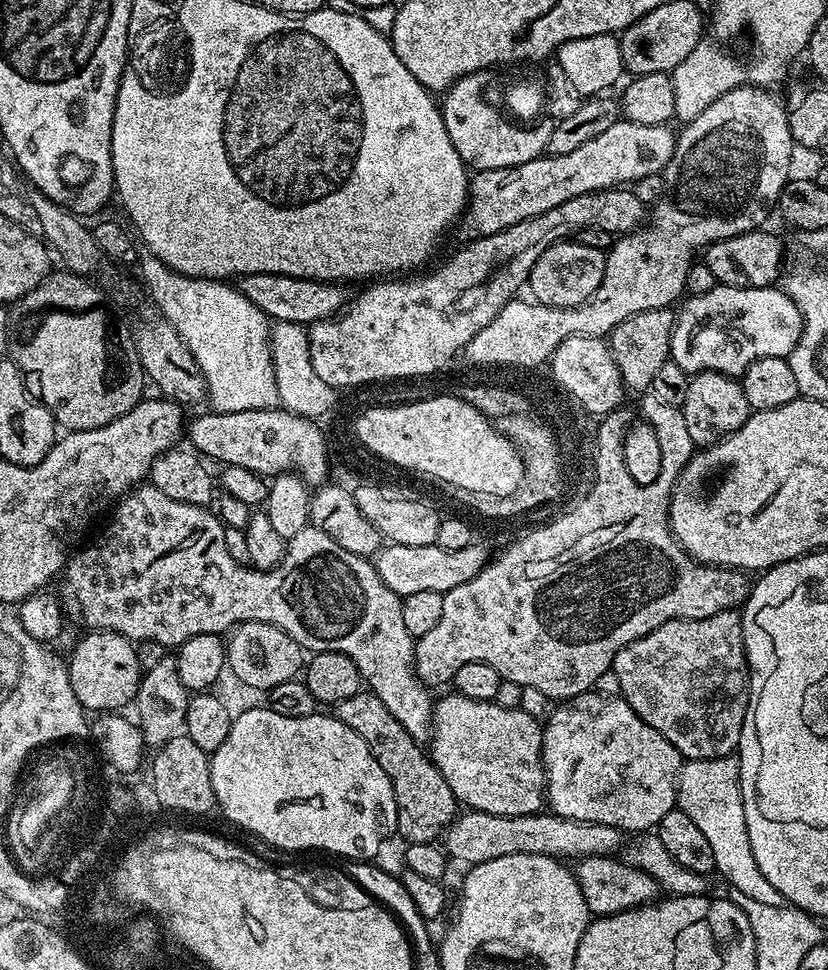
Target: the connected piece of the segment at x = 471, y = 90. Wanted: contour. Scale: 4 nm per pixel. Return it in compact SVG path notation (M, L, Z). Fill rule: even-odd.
M476 72L458 78L448 87L442 96L442 111L446 134L450 134L454 150L458 150L465 165L476 172L522 166L522 162L530 162L545 155L548 152L550 134L554 134L556 129L556 121L547 118L530 122L525 128L512 128L512 124L504 124L504 120L500 120L500 116L496 116L492 108L484 108L484 104L480 104Z

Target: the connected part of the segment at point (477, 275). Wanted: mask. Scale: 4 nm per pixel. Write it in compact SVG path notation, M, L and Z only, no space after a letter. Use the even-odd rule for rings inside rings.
M627 187L603 188L600 192L587 192L578 198L570 198L566 202L562 202L562 206L554 206L554 210L546 210L546 214L538 214L534 218L526 218L522 222L518 222L514 226L510 226L501 232L495 232L489 236L476 236L465 246L461 252L456 252L441 268L433 270L429 276L424 276L421 280L400 280L404 278L394 278L390 284L388 282L376 282L373 288L368 288L360 297L353 299L339 314L330 320L320 320L317 324L308 328L308 345L310 346L310 362L314 366L314 374L318 374L318 378L322 378L322 382L326 382L331 388L343 390L343 388L356 388L359 384L372 384L375 380L404 380L407 376L432 376L439 368L444 368L457 355L463 353L465 346L474 338L474 334L478 334L478 330L482 330L486 326L490 326L490 322L496 315L507 306L510 301L517 295L516 292L528 280L528 275L532 272L532 267L536 263L541 263L544 251L547 248L553 248L555 244L567 241L569 238L575 237L582 230L587 228L597 228L606 234L627 234L636 231L646 220L646 205L641 202L635 194Z

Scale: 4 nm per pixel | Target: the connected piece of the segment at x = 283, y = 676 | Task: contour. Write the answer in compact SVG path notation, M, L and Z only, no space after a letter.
M248 620L244 624L237 624L226 640L227 671L233 672L248 688L267 690L278 686L278 682L295 680L301 675L305 664L305 649L298 642L294 642L290 634L270 622Z

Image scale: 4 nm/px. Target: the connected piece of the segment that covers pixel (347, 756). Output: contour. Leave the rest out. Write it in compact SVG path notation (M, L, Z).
M266 706L248 708L244 713L237 715L230 726L230 734L226 734L226 742L218 746L218 750L211 753L210 778L214 794L216 795L216 808L224 811L224 816L232 824L253 832L260 840L273 844L276 848L317 848L320 852L333 852L336 856L345 856L345 861L371 861L372 856L380 852L380 847L388 840L388 835L396 832L396 799L394 786L390 786L390 778L386 778L386 770L378 766L374 754L370 754L370 746L362 742L362 738L350 726L346 726L334 714L317 714L306 718L285 718L283 714L274 714Z

